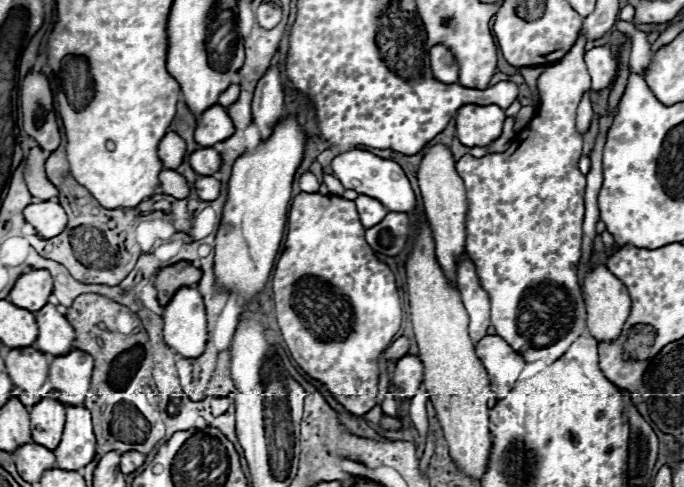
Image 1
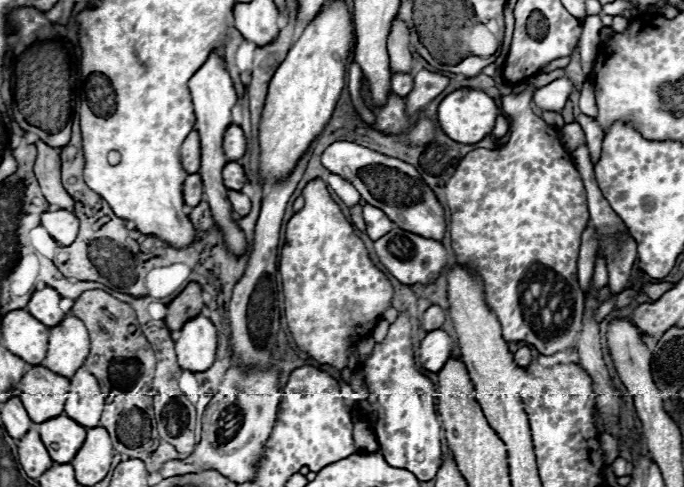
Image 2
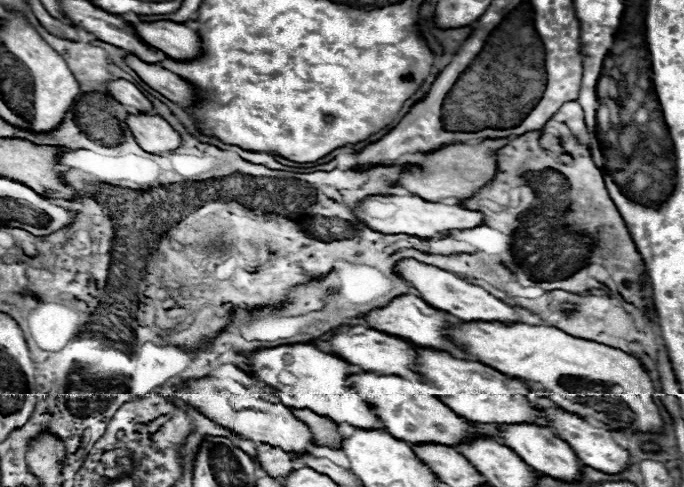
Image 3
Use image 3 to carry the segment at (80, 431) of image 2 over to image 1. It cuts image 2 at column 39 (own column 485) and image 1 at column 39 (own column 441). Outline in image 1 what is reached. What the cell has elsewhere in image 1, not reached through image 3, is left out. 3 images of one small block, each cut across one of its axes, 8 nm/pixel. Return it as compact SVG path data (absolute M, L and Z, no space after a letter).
M42 398L30 410L30 426L32 426L32 440L42 444L48 450L54 450L60 442L62 430L66 422L66 410L62 402L52 398Z

